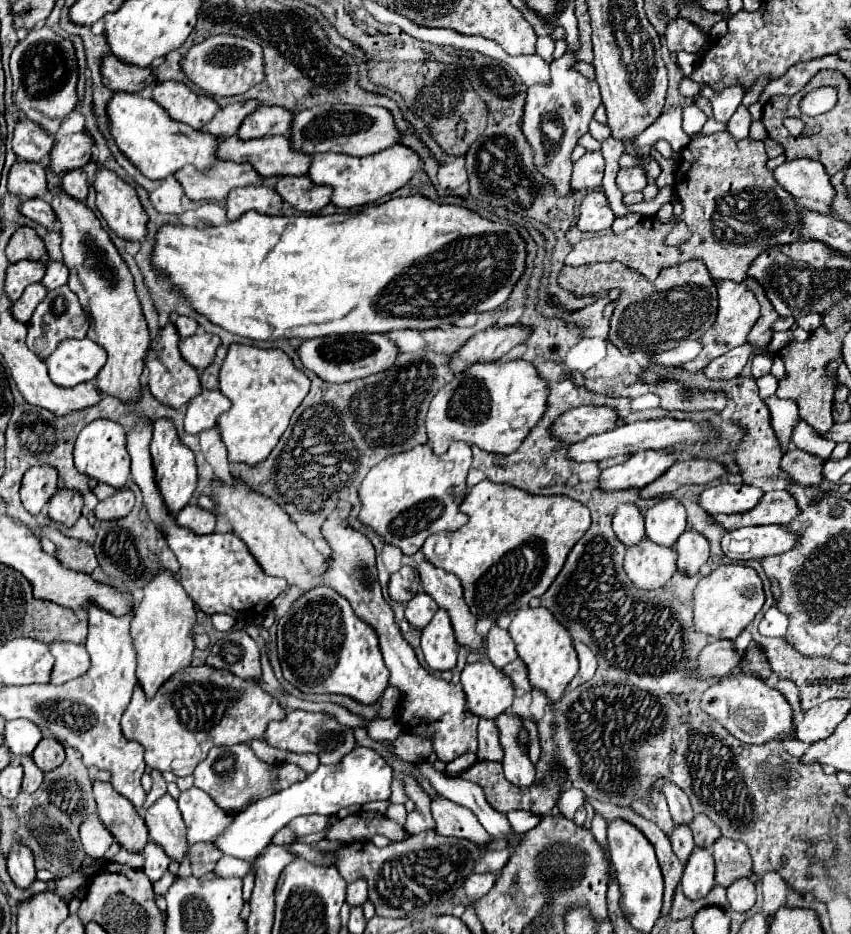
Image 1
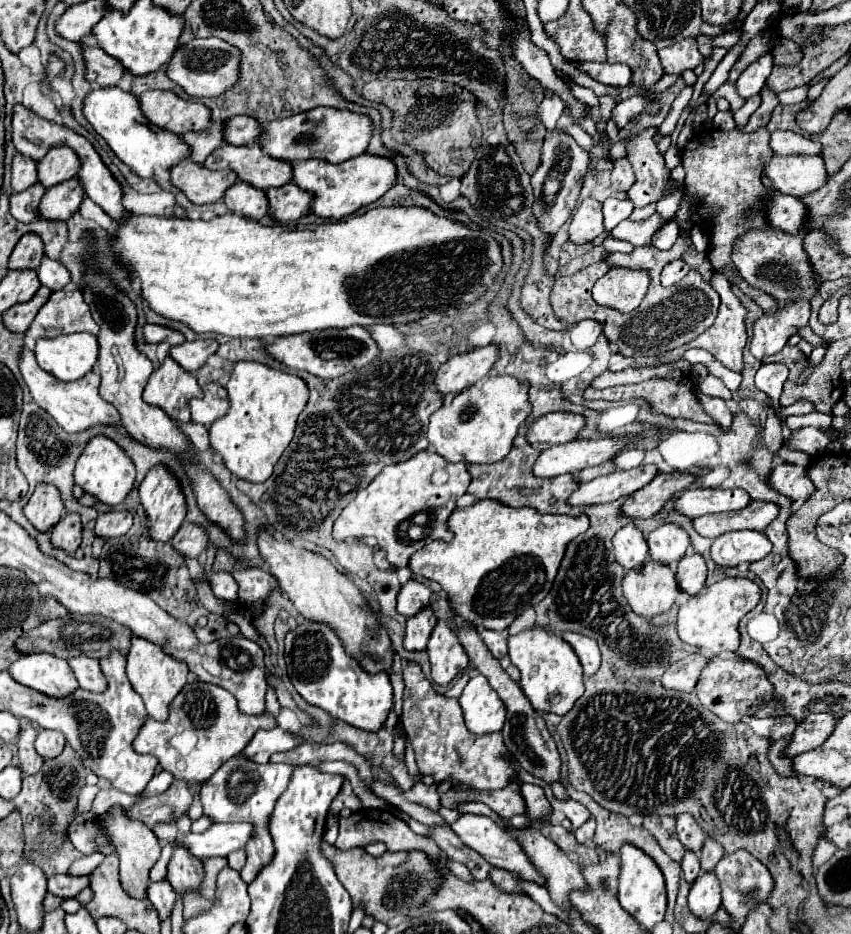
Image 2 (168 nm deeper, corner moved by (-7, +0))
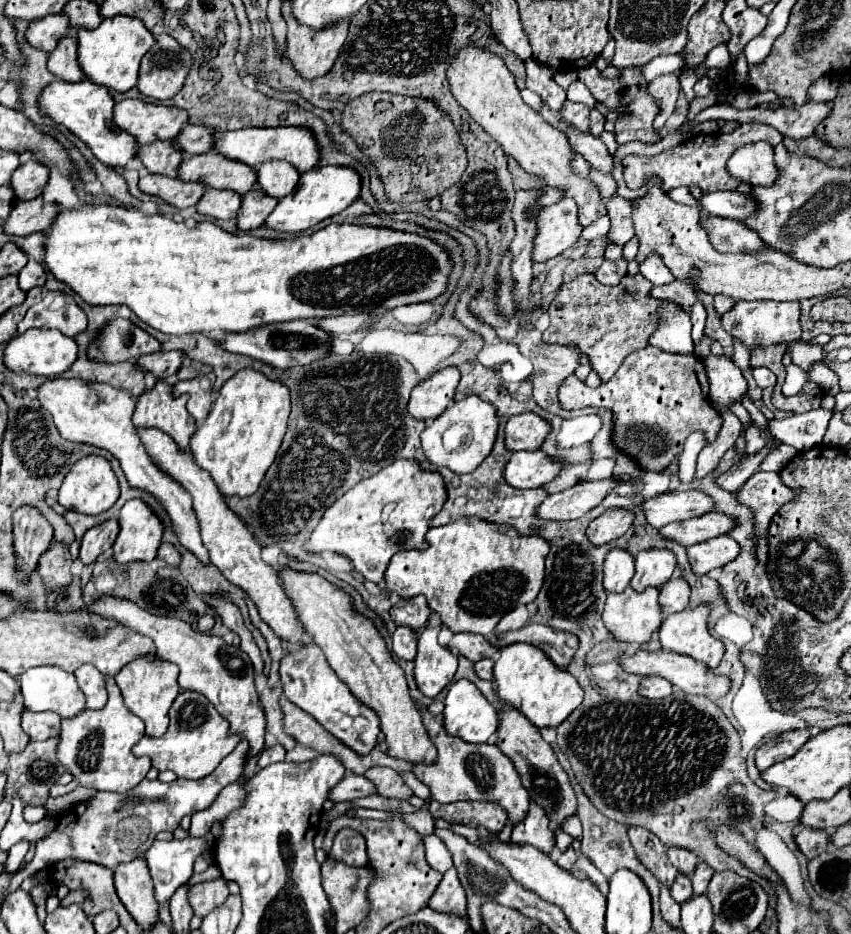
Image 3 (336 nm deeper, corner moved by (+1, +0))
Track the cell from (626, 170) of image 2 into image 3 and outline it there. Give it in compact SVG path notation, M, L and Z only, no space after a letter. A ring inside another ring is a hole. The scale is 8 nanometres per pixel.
M574 128L568 130L568 142L572 146L572 150L576 150L578 154L582 154L596 170L604 172L604 174L612 174L614 170L614 156L608 152L608 148L602 144L600 138L592 136L592 134L582 134Z

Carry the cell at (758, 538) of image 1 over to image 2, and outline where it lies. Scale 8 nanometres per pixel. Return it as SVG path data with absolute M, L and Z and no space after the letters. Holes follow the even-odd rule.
M734 530L712 540L710 556L718 566L736 566L738 562L762 560L770 554L772 544L764 532L756 530Z

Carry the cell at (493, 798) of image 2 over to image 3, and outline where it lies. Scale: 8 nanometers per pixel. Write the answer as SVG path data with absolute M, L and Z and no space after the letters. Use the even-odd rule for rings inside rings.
M430 802L432 816L440 816L446 822L460 822L468 826L486 826L490 832L500 832L503 829L508 814L496 802L454 802L454 804L438 804Z

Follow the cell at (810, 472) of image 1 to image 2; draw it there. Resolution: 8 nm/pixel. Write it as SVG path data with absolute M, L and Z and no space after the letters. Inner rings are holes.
M780 464L770 472L768 486L776 492L782 492L792 502L808 500L814 492L814 484L810 482L804 466Z

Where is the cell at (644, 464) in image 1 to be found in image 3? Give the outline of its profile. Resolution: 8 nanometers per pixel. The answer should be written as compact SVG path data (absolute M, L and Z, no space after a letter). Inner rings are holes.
M606 478L594 482L578 482L576 486L550 494L538 510L540 518L546 520L574 520L596 508L612 490L622 484L620 478Z

